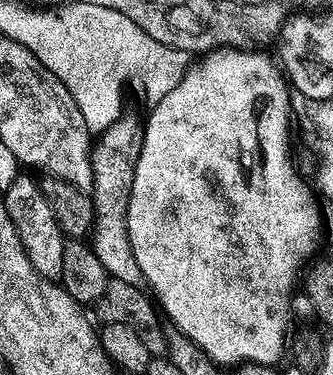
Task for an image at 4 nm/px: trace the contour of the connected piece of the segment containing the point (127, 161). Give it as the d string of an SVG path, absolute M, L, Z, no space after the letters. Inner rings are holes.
M129 113L122 114L105 131L96 136L91 147L93 161L93 230L91 246L95 257L103 261L103 269L109 276L127 285L146 286L143 269L135 261L131 249L131 237L127 229L127 205L131 197L131 185L135 181L135 169L141 156L141 143L145 139L145 123Z

